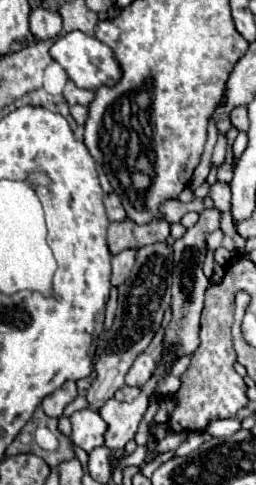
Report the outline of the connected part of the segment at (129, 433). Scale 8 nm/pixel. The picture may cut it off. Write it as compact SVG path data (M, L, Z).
M158 362L156 372L146 382L140 396L134 402L118 402L118 400L112 398L100 408L98 414L108 424L108 430L104 434L104 446L106 448L110 448L110 450L124 448L126 442L134 438L134 434L138 430L138 424L144 418L144 412L148 410L148 402L154 396L154 388L158 384L158 378L164 372L166 372L166 366L162 362Z

